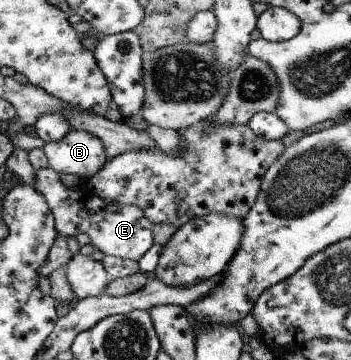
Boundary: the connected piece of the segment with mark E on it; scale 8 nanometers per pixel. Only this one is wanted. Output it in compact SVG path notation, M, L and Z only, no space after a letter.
M52 167L34 169L34 185L46 199L55 219L56 231L60 236L68 238L85 233L91 244L106 256L121 257L138 261L153 246L152 227L154 224L144 215L144 209L136 205L114 205L100 199L92 188L83 185L67 187L60 179L60 173Z

